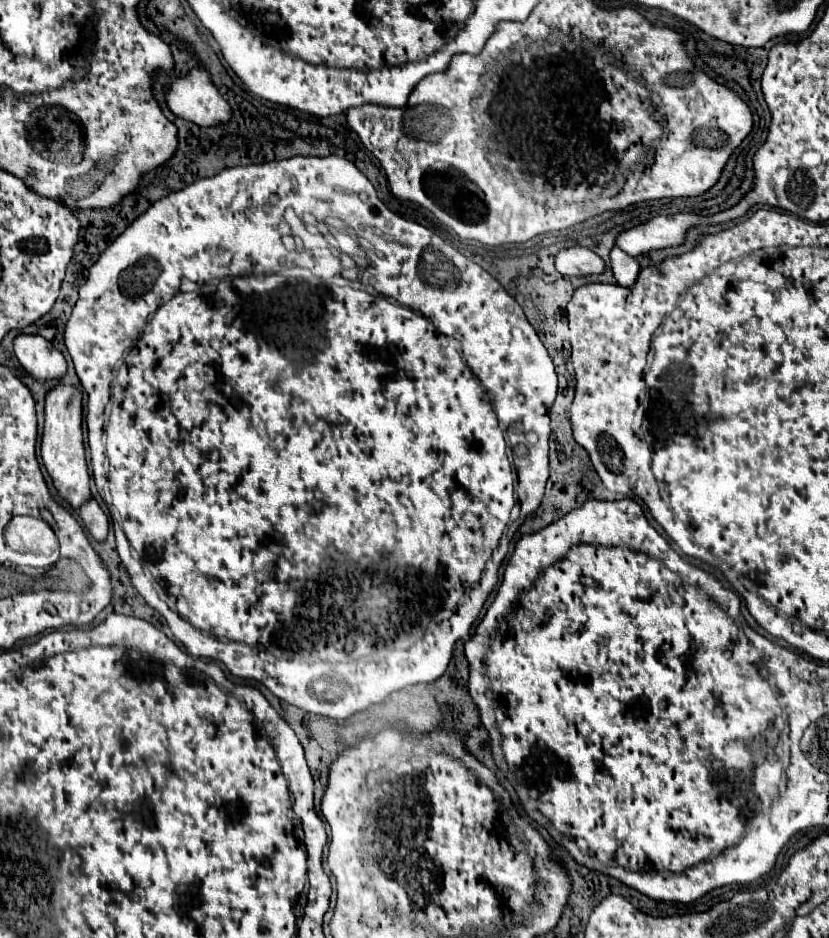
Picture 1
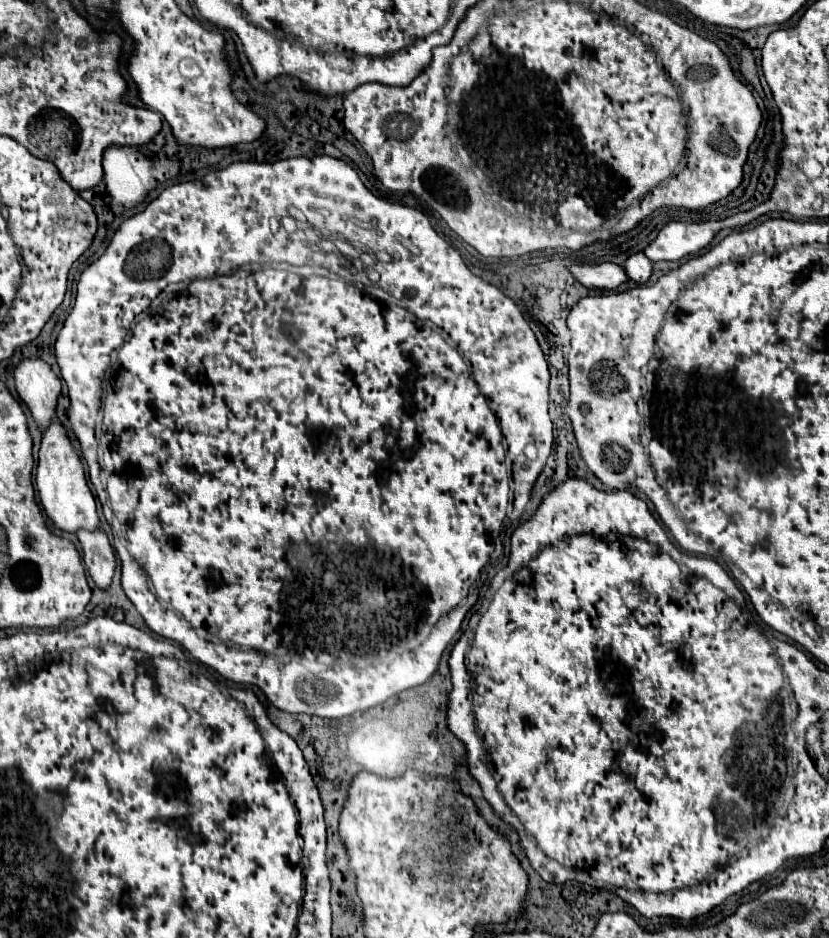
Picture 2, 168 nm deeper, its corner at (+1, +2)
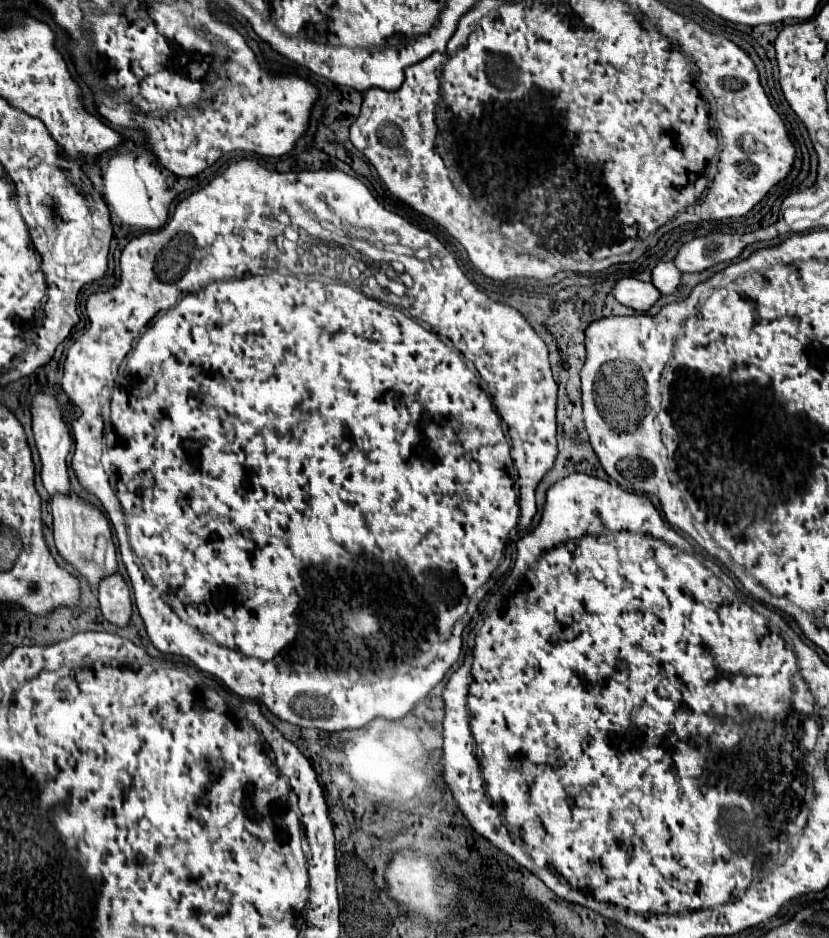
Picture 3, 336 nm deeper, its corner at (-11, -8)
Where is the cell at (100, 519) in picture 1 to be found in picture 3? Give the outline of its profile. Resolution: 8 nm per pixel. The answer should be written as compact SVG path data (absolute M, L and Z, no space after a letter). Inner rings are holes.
M111 573L99 581L97 587L99 605L109 623L119 627L129 623L131 617L131 595L121 573Z

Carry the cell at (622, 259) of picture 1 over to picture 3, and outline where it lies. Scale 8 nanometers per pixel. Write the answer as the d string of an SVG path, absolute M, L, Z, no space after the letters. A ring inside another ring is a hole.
M659 263L653 273L651 273L651 283L663 293L663 295L669 295L677 289L679 285L679 279L681 279L681 271L675 269L673 263Z

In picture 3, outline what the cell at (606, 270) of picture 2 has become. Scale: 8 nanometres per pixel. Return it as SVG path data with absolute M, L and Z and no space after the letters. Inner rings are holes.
M635 277L619 279L611 293L621 305L627 305L635 311L647 311L661 297L661 293L651 283L639 281Z

